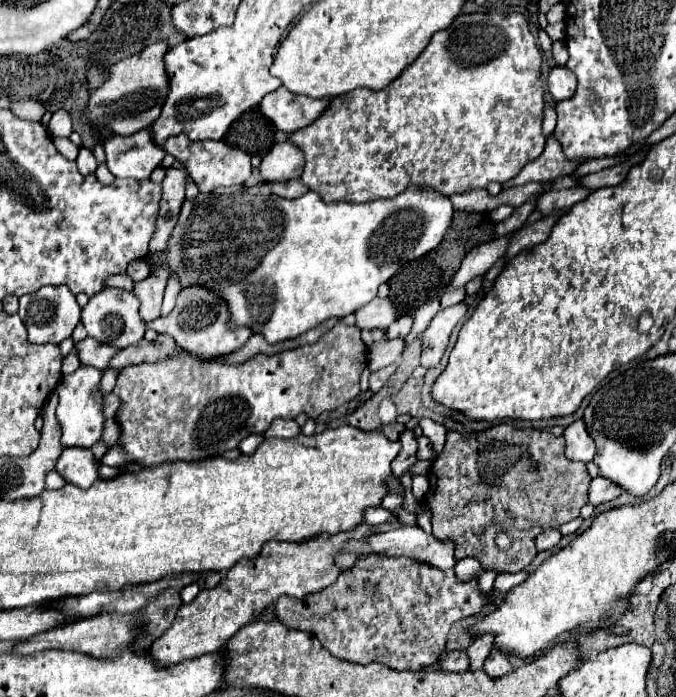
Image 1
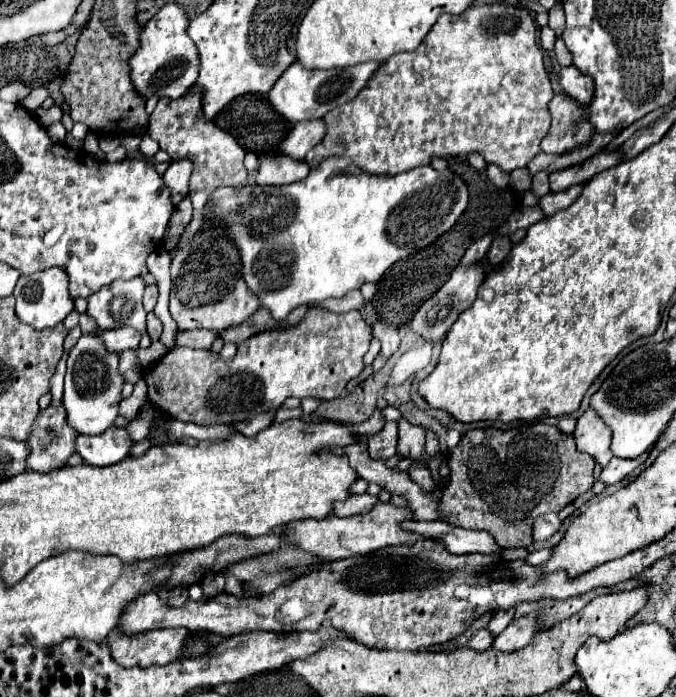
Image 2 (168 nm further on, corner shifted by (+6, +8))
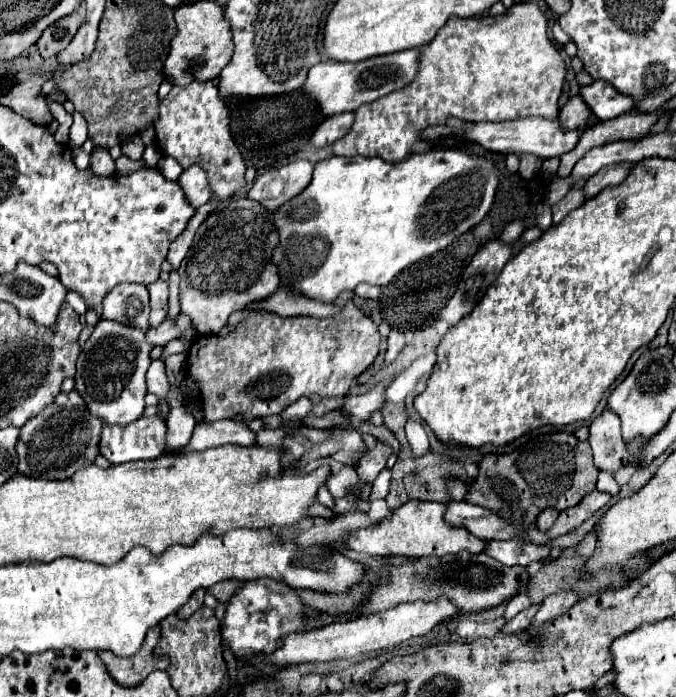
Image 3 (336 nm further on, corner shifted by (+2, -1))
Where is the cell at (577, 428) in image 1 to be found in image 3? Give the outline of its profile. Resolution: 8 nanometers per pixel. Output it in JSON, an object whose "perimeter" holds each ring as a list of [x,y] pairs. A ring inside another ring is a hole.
{"perimeter":[[[603,410],[589,426],[589,438],[593,450],[593,462],[599,470],[615,474],[619,468],[629,464],[629,452],[621,440],[619,416],[611,410]]]}

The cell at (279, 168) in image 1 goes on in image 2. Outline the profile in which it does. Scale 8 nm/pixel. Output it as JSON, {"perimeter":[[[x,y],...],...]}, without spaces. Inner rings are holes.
{"perimeter":[[[313,119],[313,121],[301,121],[297,123],[285,141],[281,143],[281,153],[295,157],[295,159],[305,159],[307,151],[313,149],[321,139],[325,137],[325,121],[323,119]]]}

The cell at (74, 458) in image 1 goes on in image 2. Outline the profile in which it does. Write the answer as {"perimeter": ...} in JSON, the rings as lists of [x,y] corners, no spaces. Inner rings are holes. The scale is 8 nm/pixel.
{"perimeter":[[[109,427],[103,435],[79,435],[77,453],[83,455],[83,461],[89,465],[105,467],[119,463],[129,457],[133,441],[125,427]]]}

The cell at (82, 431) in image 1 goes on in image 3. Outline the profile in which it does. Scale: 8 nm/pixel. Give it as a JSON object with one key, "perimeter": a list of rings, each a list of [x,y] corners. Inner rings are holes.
{"perimeter":[[[101,320],[85,342],[77,358],[77,372],[73,376],[75,390],[85,400],[87,410],[103,420],[105,426],[125,426],[143,414],[149,352],[151,346],[145,344],[145,332],[137,328],[125,328],[123,324],[113,324],[111,320]]]}

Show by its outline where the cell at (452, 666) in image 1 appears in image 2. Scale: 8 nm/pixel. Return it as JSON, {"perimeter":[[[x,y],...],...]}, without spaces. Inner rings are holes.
{"perimeter":[[[481,629],[473,635],[473,639],[469,641],[469,647],[473,647],[475,651],[487,651],[491,645],[493,645],[493,639],[495,637],[489,637],[489,631]]]}

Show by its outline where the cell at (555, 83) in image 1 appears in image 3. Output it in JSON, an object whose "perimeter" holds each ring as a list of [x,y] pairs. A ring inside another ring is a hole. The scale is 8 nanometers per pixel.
{"perimeter":[[[595,80],[587,86],[581,86],[579,96],[585,100],[585,104],[599,120],[617,118],[629,112],[629,108],[633,108],[633,102],[627,96],[621,96],[609,84],[605,84],[605,80]]]}

